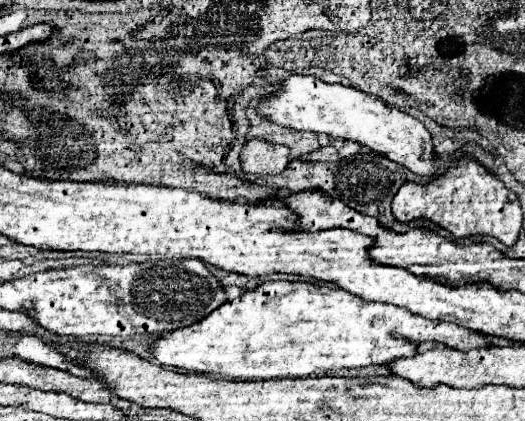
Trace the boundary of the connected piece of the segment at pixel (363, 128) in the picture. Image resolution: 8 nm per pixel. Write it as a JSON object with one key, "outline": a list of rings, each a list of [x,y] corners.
{"outline":[[[291,74],[289,78],[273,84],[273,92],[263,96],[255,108],[273,124],[305,130],[315,134],[327,134],[341,140],[351,140],[361,146],[367,146],[393,162],[403,164],[417,176],[433,176],[433,142],[427,128],[413,116],[377,100],[373,94],[349,88],[343,84],[325,84],[315,76]]]}

